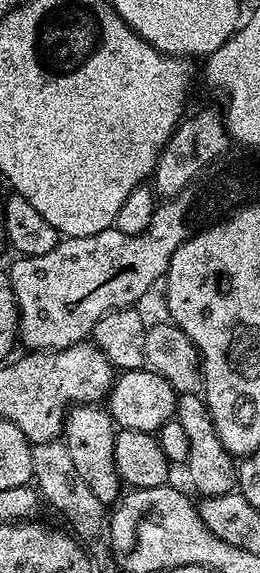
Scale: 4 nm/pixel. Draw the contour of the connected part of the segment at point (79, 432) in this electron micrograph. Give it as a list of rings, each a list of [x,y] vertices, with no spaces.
[[[74,405],[68,408],[63,432],[67,453],[71,453],[75,469],[79,469],[79,477],[87,481],[91,493],[95,493],[95,497],[99,497],[99,501],[106,505],[116,503],[123,491],[123,482],[120,472],[117,471],[115,459],[117,432],[118,428],[109,416],[108,410],[100,406]]]

